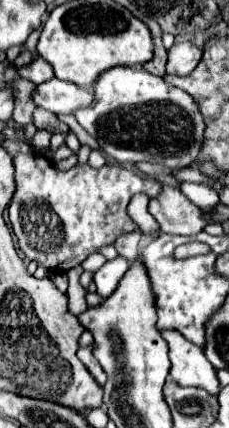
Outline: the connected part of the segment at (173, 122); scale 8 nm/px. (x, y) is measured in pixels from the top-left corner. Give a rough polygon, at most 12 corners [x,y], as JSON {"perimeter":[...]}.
{"perimeter":[[141,67],[95,81],[75,119],[115,161],[183,169],[205,123]]}

